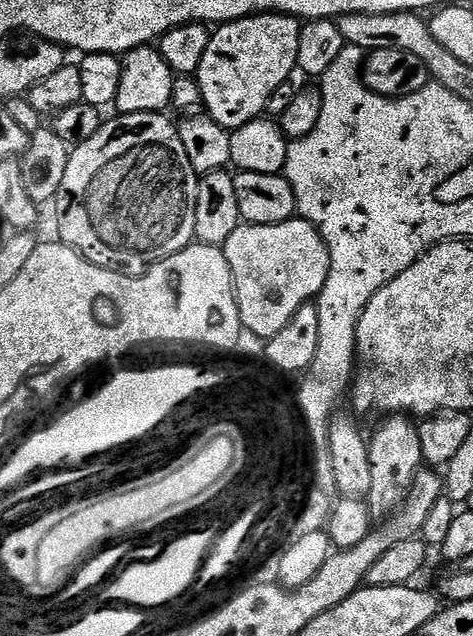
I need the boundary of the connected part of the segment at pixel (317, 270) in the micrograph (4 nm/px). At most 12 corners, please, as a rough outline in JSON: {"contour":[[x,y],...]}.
{"contour":[[303,218],[222,247],[243,331],[272,340],[332,269]]}

